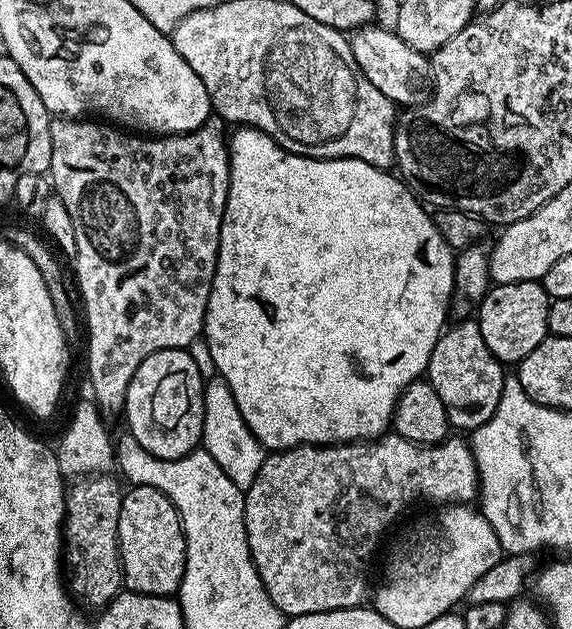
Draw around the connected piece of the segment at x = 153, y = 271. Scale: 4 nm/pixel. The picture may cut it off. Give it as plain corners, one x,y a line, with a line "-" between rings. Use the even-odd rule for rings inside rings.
57,118
50,123
51,162
48,175
56,199
67,206
67,214
71,214
71,222
75,222
75,246
77,254
77,284
81,287
81,300
85,303
83,320
89,323
89,384
93,387
92,399
106,417
124,413
127,386
131,386
131,378
135,378
135,370
143,366
143,358
151,358
164,348
188,349
191,341
202,335
205,327
205,311
209,295
213,289
215,266
219,254
219,234
223,226
223,214
227,206
229,193
229,146
226,133
221,133
220,123
207,122
201,128
183,132
175,136
154,136
152,134
134,134
122,130
109,122
97,122
89,118

